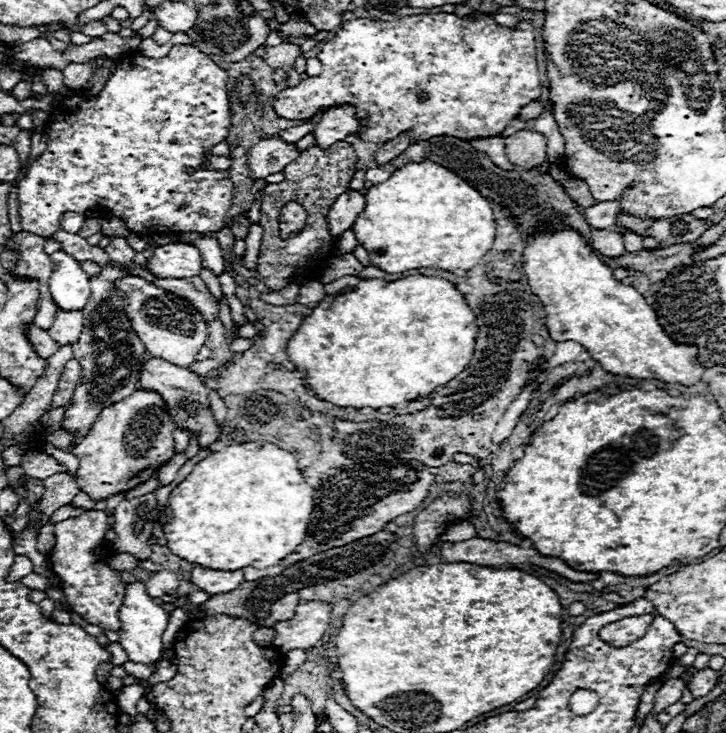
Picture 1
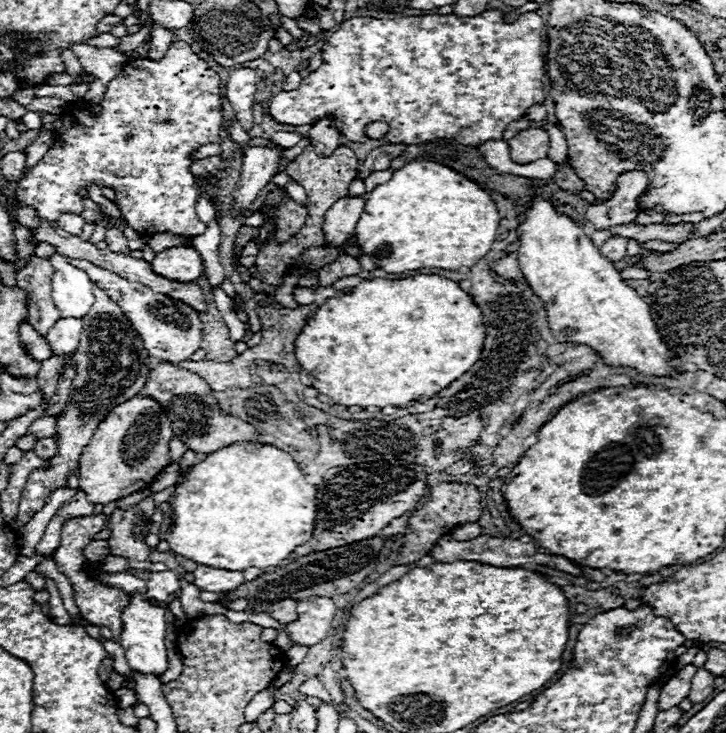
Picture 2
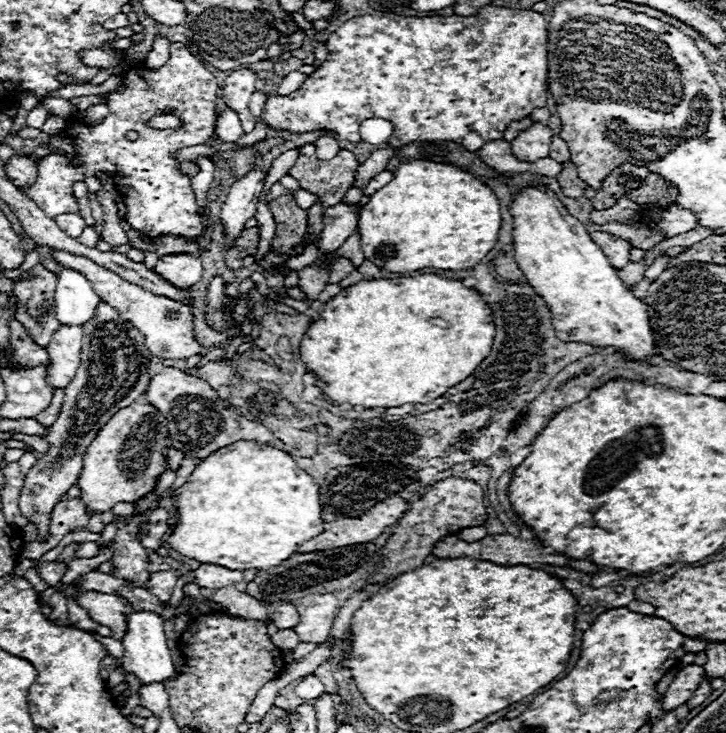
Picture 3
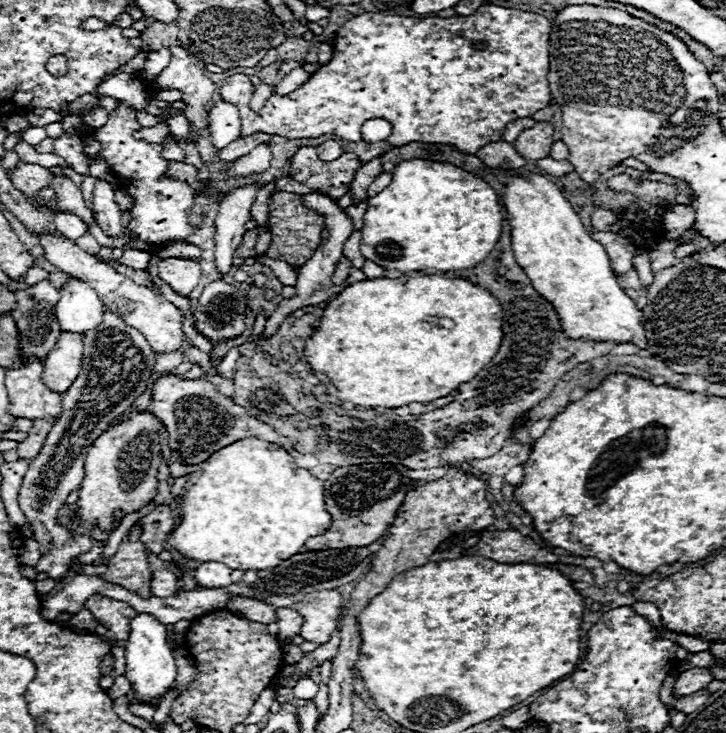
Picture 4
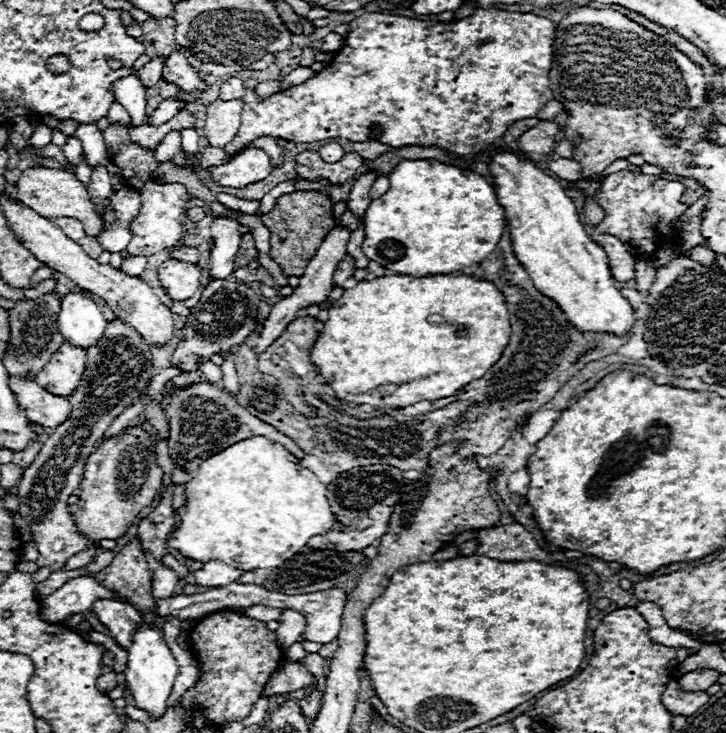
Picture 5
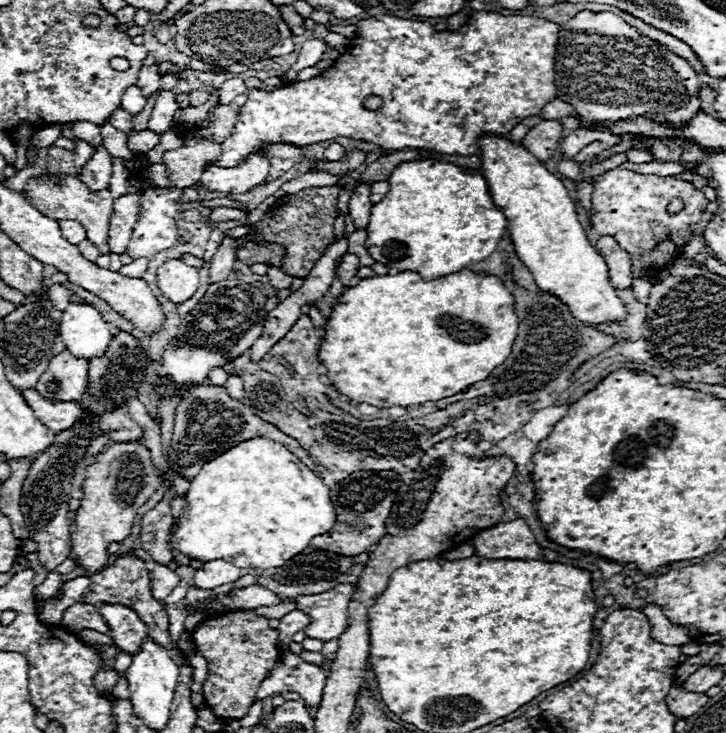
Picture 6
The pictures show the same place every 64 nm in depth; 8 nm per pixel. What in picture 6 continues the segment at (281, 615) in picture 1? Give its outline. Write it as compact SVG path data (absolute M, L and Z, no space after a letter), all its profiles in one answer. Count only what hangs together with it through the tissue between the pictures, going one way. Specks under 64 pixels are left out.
M294 610L294 612L288 612L286 616L282 616L280 618L280 626L278 626L278 646L282 650L288 648L288 644L294 638L294 634L304 630L308 624L310 624L308 614L304 614L300 610Z

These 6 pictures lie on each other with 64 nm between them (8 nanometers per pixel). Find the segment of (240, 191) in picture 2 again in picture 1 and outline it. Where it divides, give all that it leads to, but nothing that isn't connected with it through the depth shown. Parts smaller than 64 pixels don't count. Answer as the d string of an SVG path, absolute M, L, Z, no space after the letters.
M278 134L266 136L248 152L248 164L254 178L266 178L268 174L280 172L286 164L300 156L296 144L284 142Z

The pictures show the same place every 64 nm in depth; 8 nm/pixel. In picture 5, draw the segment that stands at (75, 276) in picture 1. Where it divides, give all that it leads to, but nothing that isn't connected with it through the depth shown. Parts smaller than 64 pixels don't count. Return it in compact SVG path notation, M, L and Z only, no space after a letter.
M70 292L62 298L58 326L62 336L68 338L74 346L88 348L96 344L96 340L102 336L106 320L92 296L86 296L82 292Z

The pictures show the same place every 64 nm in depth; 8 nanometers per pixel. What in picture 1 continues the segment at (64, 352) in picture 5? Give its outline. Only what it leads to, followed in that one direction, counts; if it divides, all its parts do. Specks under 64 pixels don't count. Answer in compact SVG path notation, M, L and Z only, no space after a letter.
M58 308L58 316L52 324L52 328L48 330L48 334L60 344L74 344L82 332L84 326L84 316L82 310L74 310L74 312L66 312L62 308Z

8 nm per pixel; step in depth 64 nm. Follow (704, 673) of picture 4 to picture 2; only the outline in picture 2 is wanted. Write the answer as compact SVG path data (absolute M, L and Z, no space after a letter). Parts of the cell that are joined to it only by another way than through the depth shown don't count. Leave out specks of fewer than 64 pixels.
M690 664L690 666L684 666L682 670L678 670L660 690L660 698L658 698L658 710L666 710L666 708L672 708L676 704L680 704L688 692L690 692L690 682L692 682L692 676L696 674L696 668Z

